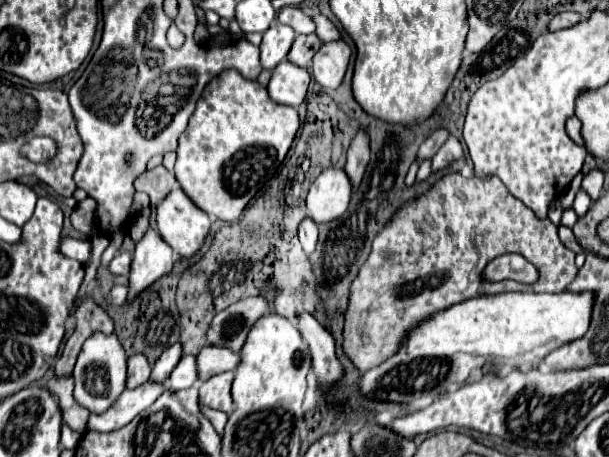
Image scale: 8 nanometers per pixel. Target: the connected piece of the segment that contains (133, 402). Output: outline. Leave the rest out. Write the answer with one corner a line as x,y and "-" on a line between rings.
146,381
144,385
136,387
136,389
126,389
108,411
96,415
92,413
88,423
86,423
86,431
98,431
98,433
110,433
116,431
124,425
128,425
138,413
142,413
144,409
148,409
158,395
164,391
166,387
160,387
160,383
152,383

